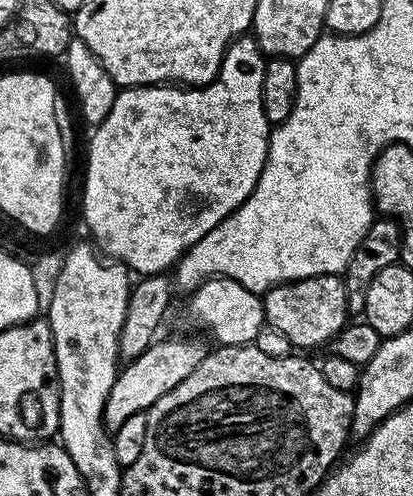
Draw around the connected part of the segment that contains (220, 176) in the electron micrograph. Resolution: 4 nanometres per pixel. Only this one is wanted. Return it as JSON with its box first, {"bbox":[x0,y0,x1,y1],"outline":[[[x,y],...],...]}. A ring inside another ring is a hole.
{"bbox":[85,35,271,275],"outline":[[[242,35],[225,50],[221,69],[215,80],[210,81],[208,85],[174,87],[172,84],[166,83],[164,85],[125,87],[118,92],[115,107],[111,107],[111,115],[107,115],[107,119],[103,119],[103,123],[92,130],[93,138],[89,141],[89,170],[85,173],[85,225],[89,228],[90,235],[93,236],[92,244],[106,258],[128,267],[137,275],[165,273],[172,270],[181,260],[181,256],[192,245],[199,243],[199,239],[203,239],[203,235],[207,235],[207,231],[211,231],[223,219],[227,219],[231,214],[240,210],[241,205],[251,195],[251,191],[263,171],[269,150],[271,126],[263,115],[263,99],[261,98],[266,64],[266,58],[257,45],[257,40],[251,35]]]}

